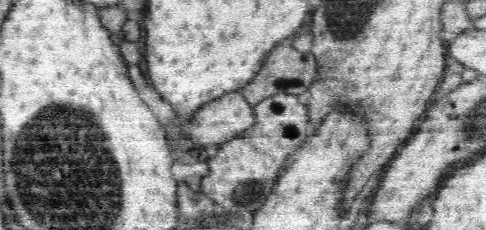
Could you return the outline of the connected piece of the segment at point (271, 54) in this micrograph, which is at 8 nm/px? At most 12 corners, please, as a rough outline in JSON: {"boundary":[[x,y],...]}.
{"boundary":[[275,44],[240,87],[249,106],[273,93],[300,95],[315,83],[310,50]]}

